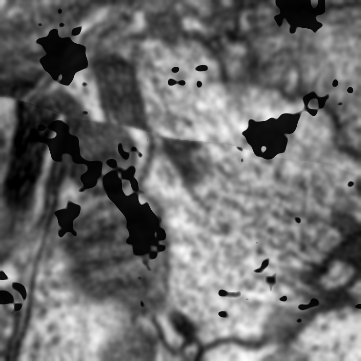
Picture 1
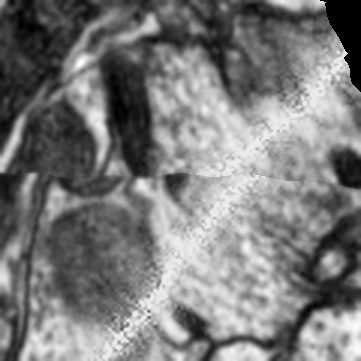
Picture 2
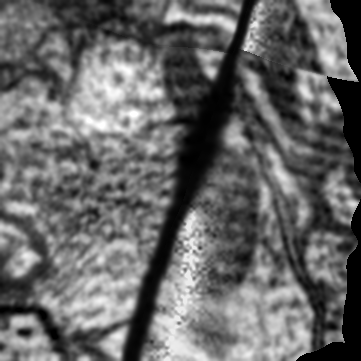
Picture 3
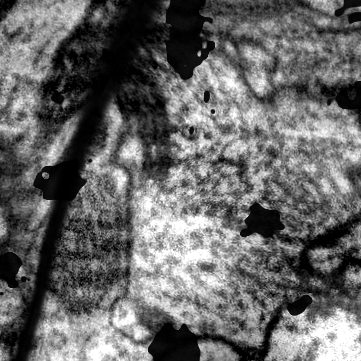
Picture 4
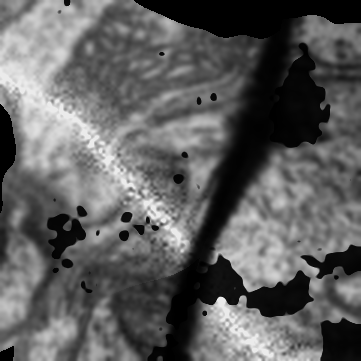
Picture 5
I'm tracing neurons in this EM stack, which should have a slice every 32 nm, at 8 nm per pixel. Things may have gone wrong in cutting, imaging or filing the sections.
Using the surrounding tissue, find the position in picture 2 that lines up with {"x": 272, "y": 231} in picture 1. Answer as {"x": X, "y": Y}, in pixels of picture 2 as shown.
{"x": 264, "y": 215}

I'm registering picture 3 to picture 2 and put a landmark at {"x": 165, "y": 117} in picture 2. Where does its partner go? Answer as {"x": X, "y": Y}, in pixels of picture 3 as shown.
{"x": 153, "y": 98}

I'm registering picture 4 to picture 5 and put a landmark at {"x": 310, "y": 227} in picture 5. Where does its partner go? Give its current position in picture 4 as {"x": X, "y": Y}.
{"x": 293, "y": 198}

